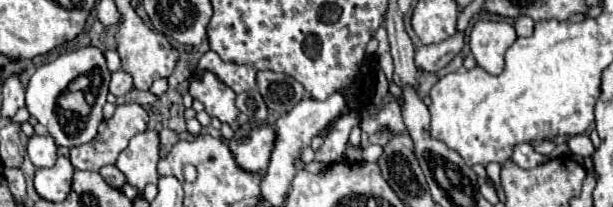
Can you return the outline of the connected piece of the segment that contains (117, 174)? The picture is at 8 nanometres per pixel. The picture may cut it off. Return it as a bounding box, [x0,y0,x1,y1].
[99,164,125,188]

